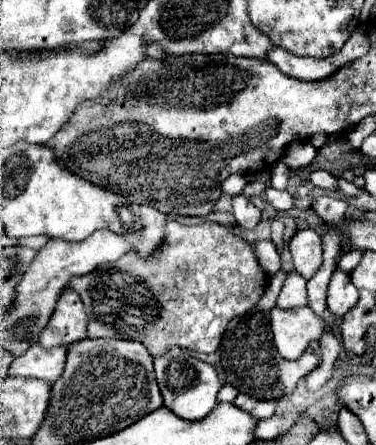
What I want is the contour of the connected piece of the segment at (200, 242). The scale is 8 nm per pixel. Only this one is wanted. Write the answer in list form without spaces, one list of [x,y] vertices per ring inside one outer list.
[[[166,221],[166,235],[156,247],[154,255],[140,257],[136,251],[128,251],[118,261],[100,265],[92,273],[72,277],[70,287],[84,301],[88,313],[88,337],[112,337],[140,341],[152,357],[166,353],[172,345],[192,349],[198,353],[214,353],[220,345],[220,337],[230,319],[252,309],[266,291],[268,275],[258,265],[250,243],[236,235],[236,229],[220,223],[182,225],[178,221]]]

